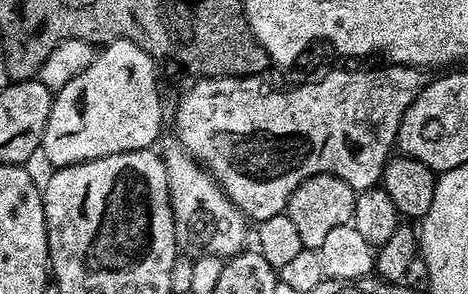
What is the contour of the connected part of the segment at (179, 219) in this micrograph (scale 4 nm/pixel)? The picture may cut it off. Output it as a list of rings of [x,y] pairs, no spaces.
[[[171,141],[162,150],[166,165],[168,192],[172,202],[174,233],[181,252],[189,256],[218,255],[231,257],[245,250],[250,239],[250,223],[246,216],[230,201],[220,184],[209,171],[193,159],[191,153],[178,141]]]

